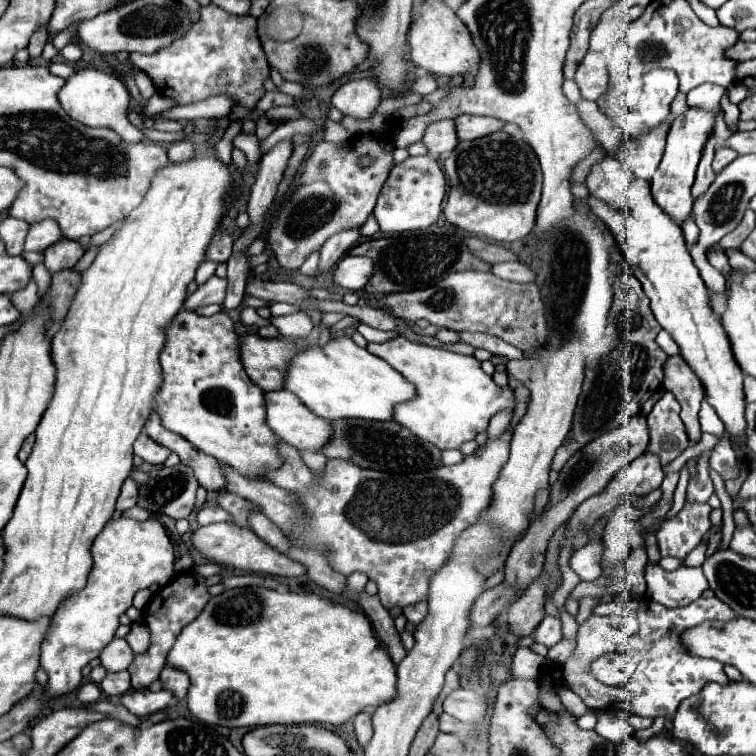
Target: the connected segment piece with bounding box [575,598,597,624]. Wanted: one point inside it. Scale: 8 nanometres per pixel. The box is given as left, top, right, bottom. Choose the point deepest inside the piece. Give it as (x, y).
(586, 605)

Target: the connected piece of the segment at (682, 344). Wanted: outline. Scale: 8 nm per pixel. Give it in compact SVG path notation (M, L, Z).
M603 158L599 164L593 166L591 174L587 176L587 188L589 188L589 208L591 212L601 218L607 228L613 232L619 248L623 250L625 260L629 262L631 270L635 272L637 280L641 282L649 302L651 302L651 310L657 318L657 322L663 326L663 330L667 330L673 340L679 346L679 354L681 358L687 362L687 366L697 374L697 378L703 384L705 390L705 400L715 408L717 416L721 418L721 422L725 424L725 432L733 438L739 440L741 450L745 452L745 460L749 462L749 470L753 468L753 456L747 450L747 420L745 420L745 394L743 394L743 370L737 366L737 360L733 356L731 344L729 344L729 336L723 330L721 324L721 316L715 314L713 306L711 306L711 296L709 290L705 288L705 282L697 270L697 266L693 264L693 258L685 246L685 238L679 226L673 226L673 220L653 202L651 196L651 186L647 180L643 178L635 178L629 170L621 168L621 164L615 158Z

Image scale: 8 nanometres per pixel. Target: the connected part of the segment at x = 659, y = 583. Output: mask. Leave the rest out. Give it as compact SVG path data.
M647 562L645 580L647 596L669 608L689 606L709 588L707 578L699 566L683 566L675 572L667 572L659 564Z

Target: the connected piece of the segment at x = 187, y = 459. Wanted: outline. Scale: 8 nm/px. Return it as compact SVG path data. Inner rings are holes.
M153 412L149 416L149 422L145 424L143 432L157 444L175 452L181 458L181 462L193 470L195 478L199 480L199 484L205 486L205 490L209 490L209 492L225 490L225 476L221 474L219 462L213 456L209 456L209 454L197 450L195 446L191 446L189 442L185 442L185 438L165 430L161 424L161 418L157 418L157 412Z

